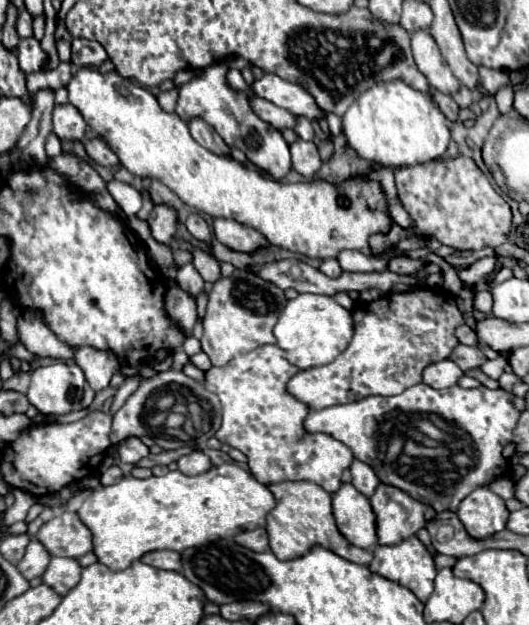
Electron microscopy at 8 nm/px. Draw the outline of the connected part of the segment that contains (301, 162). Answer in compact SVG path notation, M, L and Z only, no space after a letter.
M297 139L291 145L291 161L293 161L293 169L303 177L313 177L321 167L321 157L313 141Z

